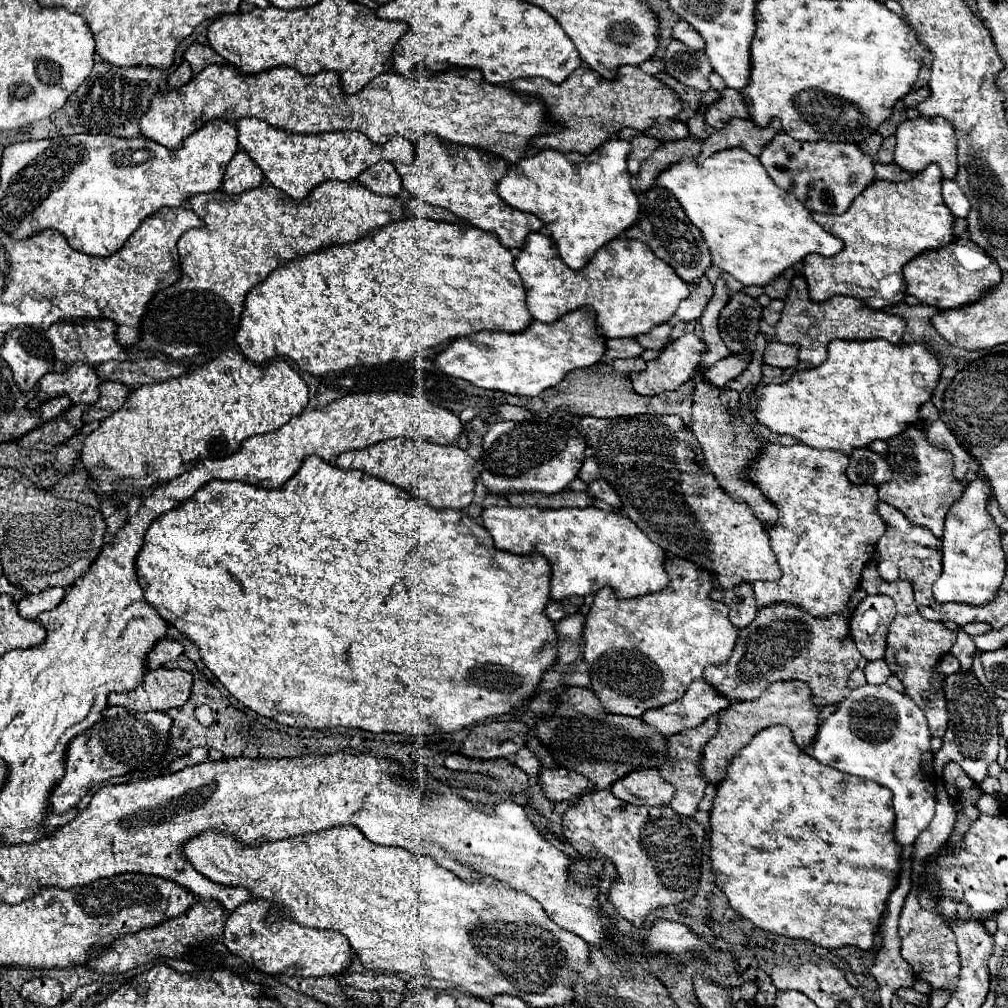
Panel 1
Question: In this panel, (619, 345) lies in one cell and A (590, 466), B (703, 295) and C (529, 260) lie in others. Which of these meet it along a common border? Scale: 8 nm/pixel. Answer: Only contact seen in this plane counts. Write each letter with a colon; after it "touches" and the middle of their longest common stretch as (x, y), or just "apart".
A: apart
B: apart
C: touches (620, 337)

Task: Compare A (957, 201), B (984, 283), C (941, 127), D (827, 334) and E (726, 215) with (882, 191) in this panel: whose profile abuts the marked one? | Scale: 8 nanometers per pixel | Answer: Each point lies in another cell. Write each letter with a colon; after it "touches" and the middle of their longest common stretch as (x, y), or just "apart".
A: touches (944, 201)
B: touches (922, 252)
C: touches (931, 164)
D: touches (835, 295)
E: touches (830, 234)

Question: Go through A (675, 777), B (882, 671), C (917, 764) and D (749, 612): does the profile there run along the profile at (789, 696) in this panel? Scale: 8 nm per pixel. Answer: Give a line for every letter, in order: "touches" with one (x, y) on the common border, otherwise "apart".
A: touches (703, 750)
B: apart
C: touches (815, 735)
D: apart

